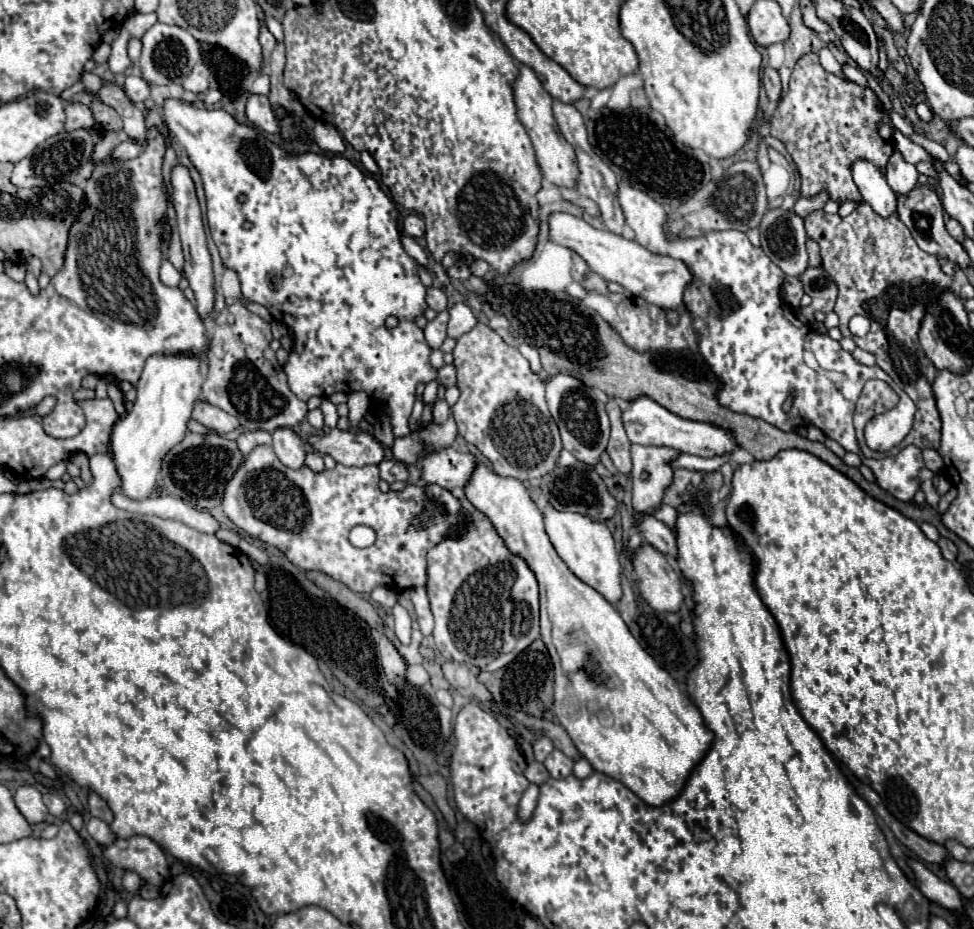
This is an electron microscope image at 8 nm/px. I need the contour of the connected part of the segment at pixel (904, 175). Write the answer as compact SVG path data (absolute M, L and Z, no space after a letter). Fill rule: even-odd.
M893 149L893 155L889 157L889 167L885 167L885 177L887 177L889 187L895 193L907 195L917 185L919 173L917 173L915 165L907 163L903 159L903 155L897 149Z

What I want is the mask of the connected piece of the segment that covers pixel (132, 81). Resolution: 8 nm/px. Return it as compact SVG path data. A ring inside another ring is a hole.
M131 75L125 79L125 93L133 103L149 99L149 83L139 75Z

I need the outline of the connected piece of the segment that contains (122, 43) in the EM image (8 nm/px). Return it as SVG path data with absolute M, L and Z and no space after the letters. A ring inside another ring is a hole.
M121 33L113 43L113 51L111 51L111 59L108 59L108 66L113 74L123 74L131 65L129 57L127 57L127 41L129 41L129 33Z

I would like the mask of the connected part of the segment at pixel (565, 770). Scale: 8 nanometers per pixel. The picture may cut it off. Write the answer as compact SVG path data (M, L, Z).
M555 749L555 751L543 761L543 765L547 767L547 771L549 771L549 775L551 775L553 779L565 779L567 775L573 773L573 759L567 757L567 755L565 755L563 751L559 751L559 749Z

